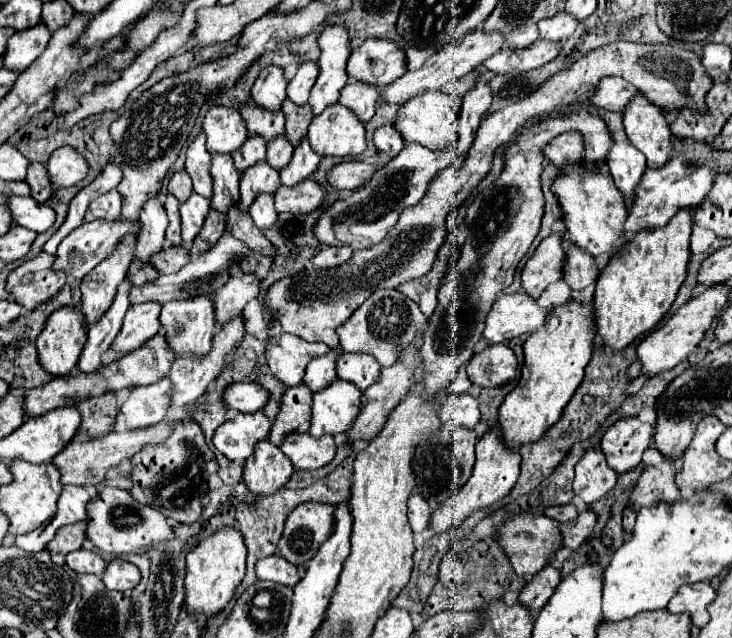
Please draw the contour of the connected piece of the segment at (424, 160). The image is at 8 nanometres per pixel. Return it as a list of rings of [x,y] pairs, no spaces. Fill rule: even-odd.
[[[479,79],[475,89],[471,89],[463,97],[461,117],[459,117],[459,139],[453,145],[449,145],[447,149],[435,149],[435,151],[427,149],[419,143],[405,145],[393,161],[383,165],[373,175],[369,185],[363,185],[351,197],[339,199],[337,203],[333,203],[331,207],[327,207],[321,213],[321,217],[315,225],[317,239],[321,243],[329,243],[329,245],[351,245],[353,249],[367,249],[367,247],[375,245],[377,241],[381,241],[381,237],[385,237],[387,229],[391,229],[395,225],[401,211],[415,205],[417,201],[421,201],[421,197],[427,191],[427,185],[439,175],[439,171],[443,171],[449,165],[461,167],[465,163],[465,157],[475,139],[477,127],[479,127],[483,115],[487,113],[489,105],[491,105],[491,91]]]

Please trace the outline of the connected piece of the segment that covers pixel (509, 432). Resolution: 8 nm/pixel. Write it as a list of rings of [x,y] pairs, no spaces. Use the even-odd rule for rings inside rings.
[[[567,301],[549,311],[545,325],[531,333],[523,345],[525,363],[519,385],[503,399],[499,407],[497,425],[509,449],[519,449],[539,441],[563,415],[567,403],[583,381],[585,367],[593,353],[595,323],[591,309],[577,301]]]

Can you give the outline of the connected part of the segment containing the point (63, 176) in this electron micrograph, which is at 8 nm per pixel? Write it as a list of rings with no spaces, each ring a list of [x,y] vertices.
[[[61,147],[51,153],[47,161],[47,171],[55,187],[71,187],[87,177],[89,163],[81,153],[77,153],[77,149]]]

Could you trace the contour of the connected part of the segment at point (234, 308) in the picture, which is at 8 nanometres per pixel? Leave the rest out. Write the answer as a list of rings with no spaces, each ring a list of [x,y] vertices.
[[[249,273],[241,277],[231,277],[225,289],[217,291],[215,301],[215,321],[217,325],[225,325],[243,315],[243,309],[249,301],[259,295],[259,279]]]

